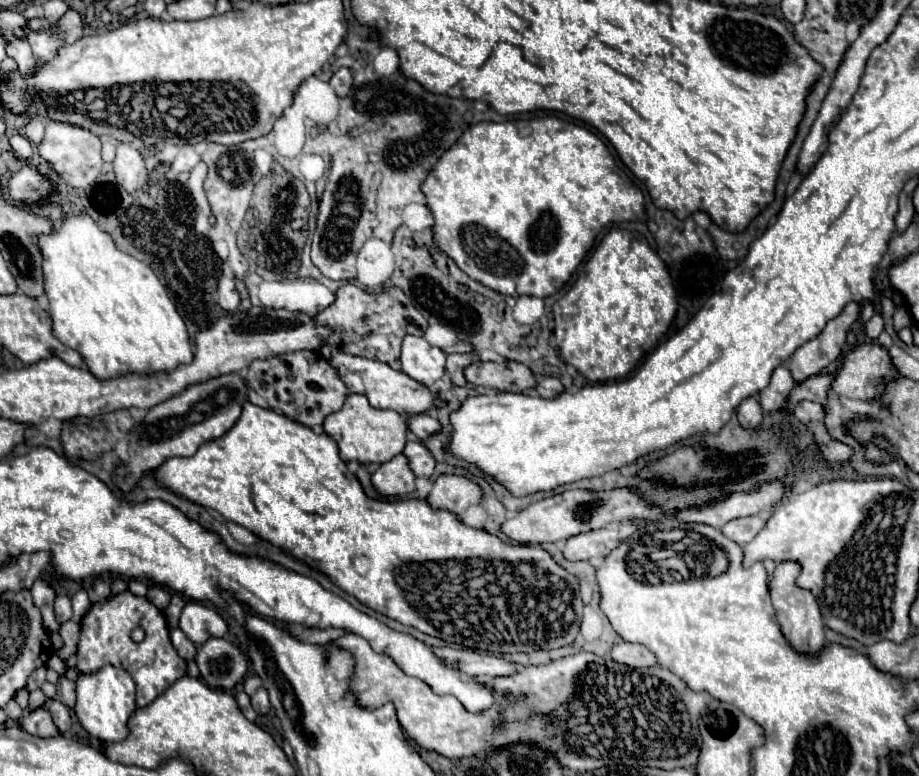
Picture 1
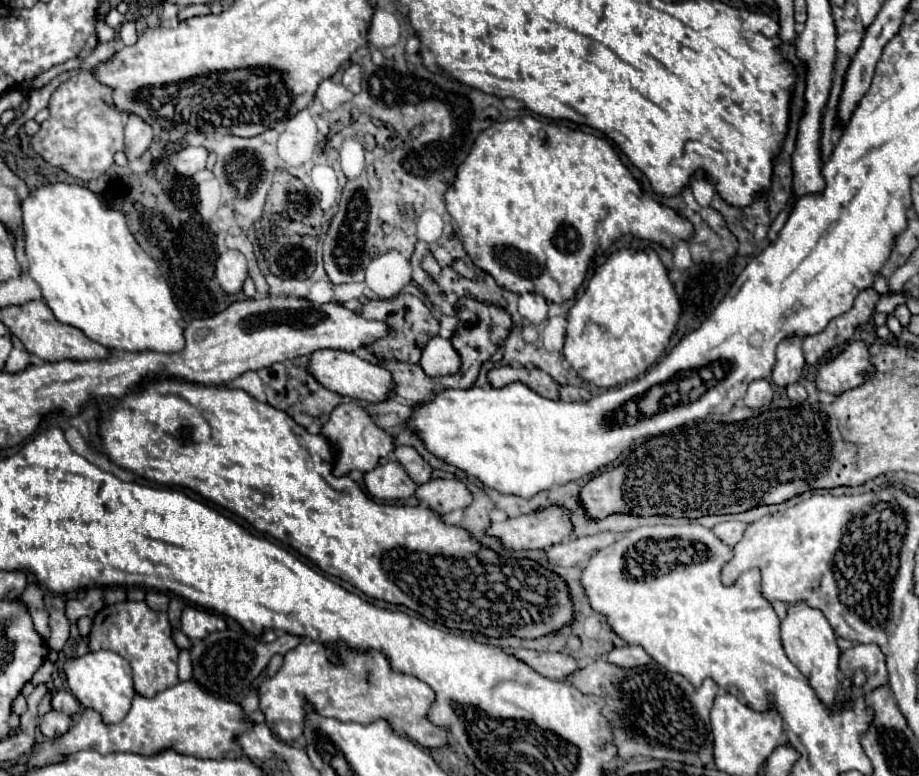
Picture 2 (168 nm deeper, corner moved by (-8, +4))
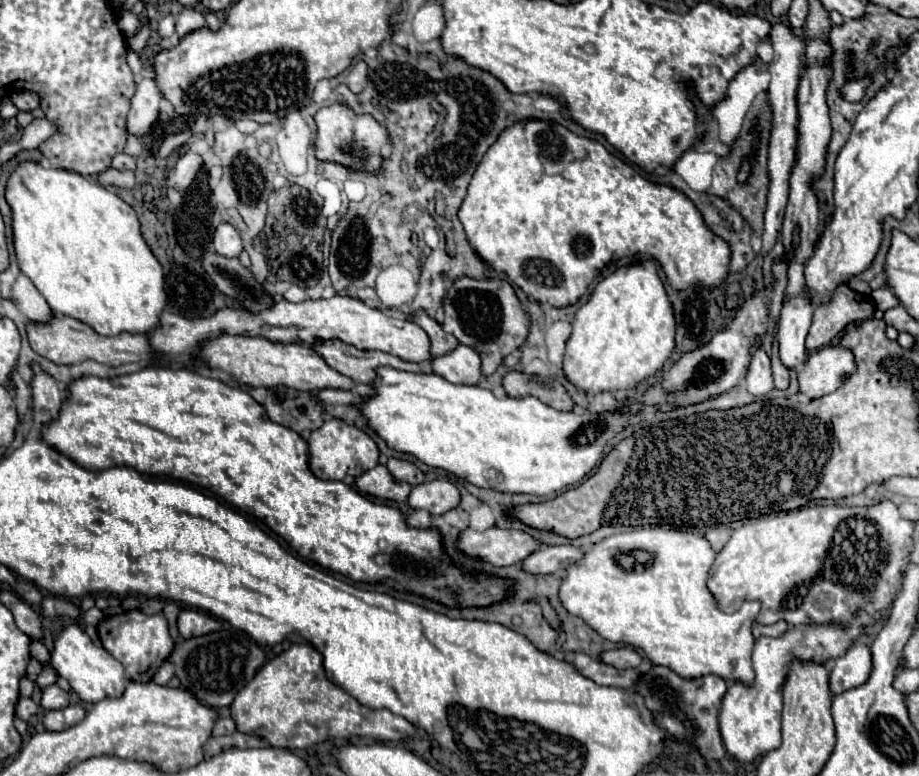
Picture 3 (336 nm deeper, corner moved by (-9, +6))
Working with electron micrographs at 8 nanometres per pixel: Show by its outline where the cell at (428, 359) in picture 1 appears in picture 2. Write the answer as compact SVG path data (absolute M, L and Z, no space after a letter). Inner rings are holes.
M433 336L421 352L419 366L429 378L437 378L437 376L455 374L461 368L461 362L449 340L441 336Z

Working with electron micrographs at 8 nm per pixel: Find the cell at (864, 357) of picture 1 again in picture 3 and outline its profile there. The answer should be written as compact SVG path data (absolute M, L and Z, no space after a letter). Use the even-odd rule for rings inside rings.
M824 346L810 354L804 368L798 370L800 394L820 398L834 392L854 372L854 354L842 346Z

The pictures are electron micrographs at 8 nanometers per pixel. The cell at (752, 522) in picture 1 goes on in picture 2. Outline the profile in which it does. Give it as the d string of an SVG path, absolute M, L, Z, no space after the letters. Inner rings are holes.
M723 522L713 528L713 532L729 546L735 546L743 538L745 530L747 530L745 522Z

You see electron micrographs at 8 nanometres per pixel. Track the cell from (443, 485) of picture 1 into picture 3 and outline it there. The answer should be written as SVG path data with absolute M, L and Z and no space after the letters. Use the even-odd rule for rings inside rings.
M448 480L422 482L412 488L408 504L414 510L428 510L432 516L442 516L460 502L458 488Z

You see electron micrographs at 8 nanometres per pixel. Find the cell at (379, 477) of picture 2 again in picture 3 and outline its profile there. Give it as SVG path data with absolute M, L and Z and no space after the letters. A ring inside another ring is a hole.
M376 466L368 472L364 472L360 478L356 478L356 486L370 496L376 498L390 498L394 502L406 502L410 494L410 486L406 482L398 482L392 478L392 474L386 470L386 466Z

